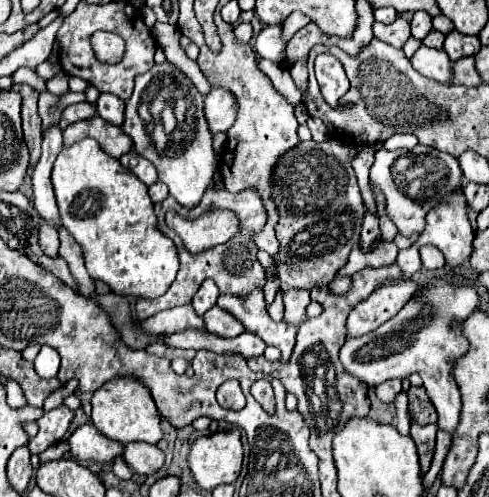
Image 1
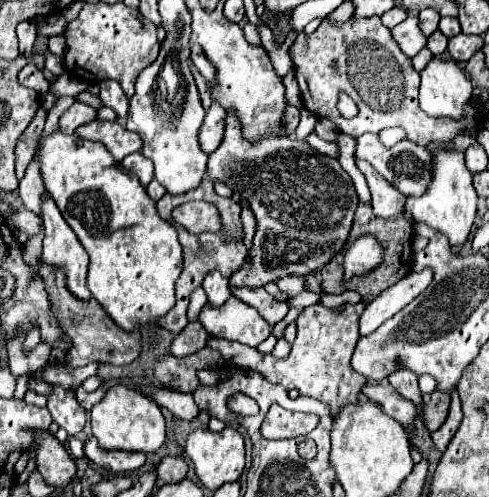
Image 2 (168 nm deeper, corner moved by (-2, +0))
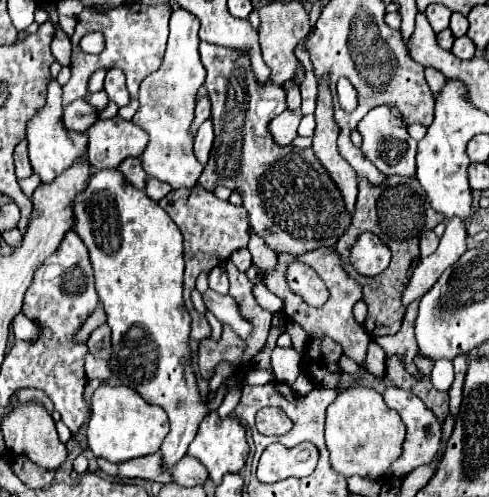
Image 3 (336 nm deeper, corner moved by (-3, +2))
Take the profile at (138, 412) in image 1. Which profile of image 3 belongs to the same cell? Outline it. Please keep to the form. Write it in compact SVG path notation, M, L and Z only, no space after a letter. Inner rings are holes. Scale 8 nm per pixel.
M100 384L100 388L92 394L92 406L94 412L86 428L86 442L94 458L104 458L112 464L120 464L132 458L154 454L160 450L166 434L170 432L164 408L146 404L138 392L126 386Z

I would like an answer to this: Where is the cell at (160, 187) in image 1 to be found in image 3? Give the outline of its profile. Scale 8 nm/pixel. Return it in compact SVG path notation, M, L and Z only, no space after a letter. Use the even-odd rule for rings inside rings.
M148 178L148 182L146 182L146 194L152 198L152 200L162 200L168 192L172 190L172 186L170 184L166 184L166 182L160 182L160 180L154 180L154 178Z

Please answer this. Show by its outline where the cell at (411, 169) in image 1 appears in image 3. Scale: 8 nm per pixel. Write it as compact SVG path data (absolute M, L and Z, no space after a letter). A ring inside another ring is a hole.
M382 104L374 110L370 110L356 126L356 130L362 136L362 154L386 176L398 174L398 176L412 176L416 174L416 140L408 134L406 124L398 112L398 108L390 104Z

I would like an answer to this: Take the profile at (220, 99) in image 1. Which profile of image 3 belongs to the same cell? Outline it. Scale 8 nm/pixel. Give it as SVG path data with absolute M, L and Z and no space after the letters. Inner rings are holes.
M206 120L202 124L202 128L198 130L196 138L194 138L194 156L198 158L200 164L208 162L208 156L210 156L210 150L212 150L212 142L214 142L214 130L212 130L210 120Z

